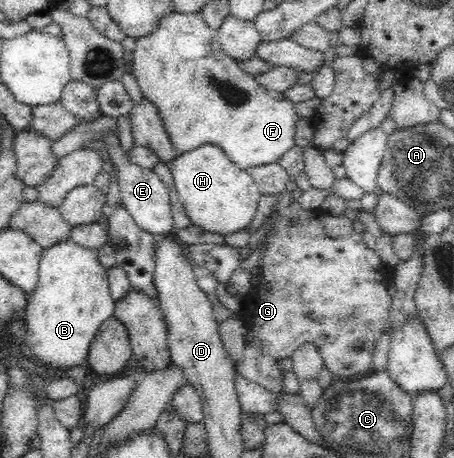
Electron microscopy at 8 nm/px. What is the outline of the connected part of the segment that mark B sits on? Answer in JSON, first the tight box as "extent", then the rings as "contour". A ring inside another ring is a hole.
{"extent":[23,239,115,369],"contour":[[[69,239],[56,241],[43,250],[37,288],[27,295],[27,331],[23,337],[25,351],[31,353],[31,359],[37,365],[47,363],[55,369],[84,366],[93,337],[99,332],[101,324],[114,317],[115,302],[110,295],[108,269],[97,258],[97,251],[98,249],[81,246],[79,242],[75,243]]]}

